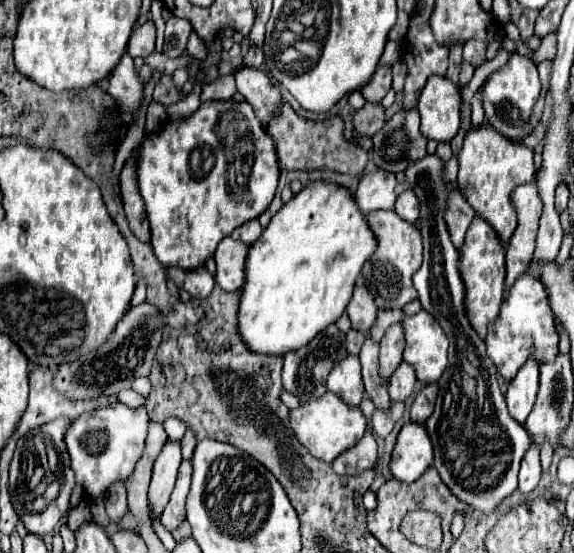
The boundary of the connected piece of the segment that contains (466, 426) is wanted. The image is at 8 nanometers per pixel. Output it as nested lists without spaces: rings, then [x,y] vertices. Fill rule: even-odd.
[[[425,154],[419,160],[411,160],[411,164],[407,164],[407,168],[403,172],[405,184],[419,196],[419,204],[421,204],[419,232],[421,232],[423,246],[425,246],[425,258],[423,258],[421,268],[413,276],[413,284],[415,284],[415,290],[419,292],[419,300],[421,300],[423,310],[427,310],[431,316],[435,316],[435,320],[441,324],[441,328],[445,330],[445,334],[451,342],[449,366],[443,372],[443,376],[439,378],[439,396],[435,402],[435,412],[425,422],[425,428],[431,436],[433,450],[435,450],[433,466],[437,468],[437,472],[439,472],[441,480],[447,484],[447,488],[451,492],[455,492],[455,496],[459,500],[463,500],[463,504],[471,506],[473,510],[479,510],[483,514],[493,514],[495,508],[517,490],[519,464],[521,464],[527,448],[531,446],[531,440],[527,438],[525,428],[509,416],[505,398],[503,398],[499,384],[497,384],[497,368],[491,362],[491,358],[487,356],[485,342],[471,328],[467,312],[465,312],[465,284],[461,280],[461,272],[459,272],[459,250],[451,244],[447,224],[443,220],[443,208],[447,208],[447,196],[451,196],[451,192],[463,192],[463,190],[459,190],[457,182],[445,182],[443,170],[445,170],[445,162],[437,154]]]

